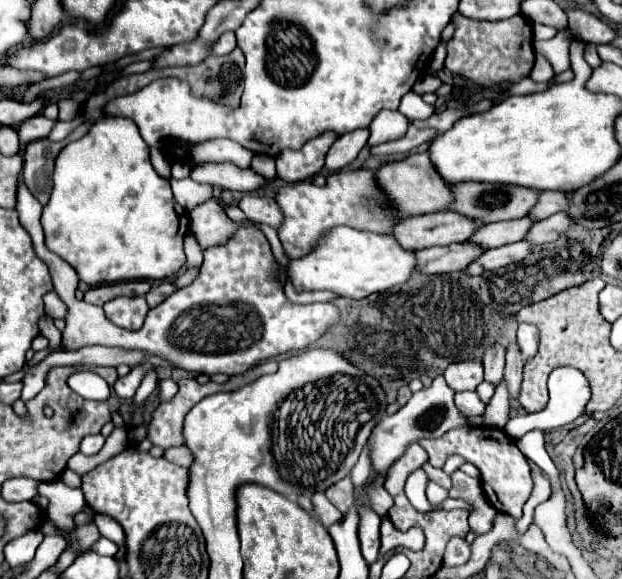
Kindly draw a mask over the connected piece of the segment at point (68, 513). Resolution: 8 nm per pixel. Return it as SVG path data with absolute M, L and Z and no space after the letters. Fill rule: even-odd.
M61 480L39 484L39 496L51 502L51 522L63 530L71 530L73 514L81 512L85 506L83 492L79 488L69 488Z

